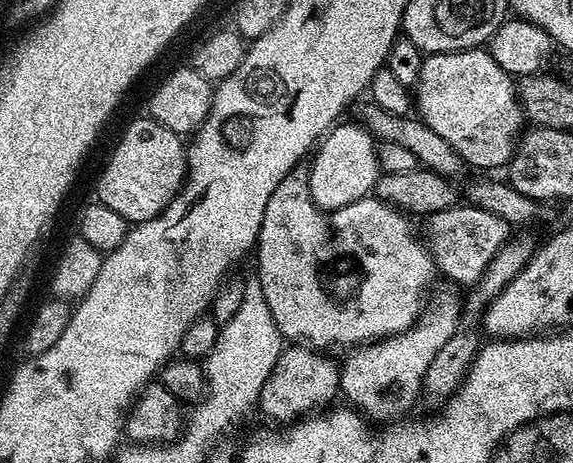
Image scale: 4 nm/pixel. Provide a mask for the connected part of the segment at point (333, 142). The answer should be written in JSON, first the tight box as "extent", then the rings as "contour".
{"extent":[307,123,379,209],"contour":[[[360,123],[353,125],[332,126],[320,138],[316,146],[317,154],[307,168],[309,194],[319,209],[338,209],[344,205],[358,204],[362,199],[374,192],[379,168],[377,163],[377,150],[375,138],[365,126]]]}

